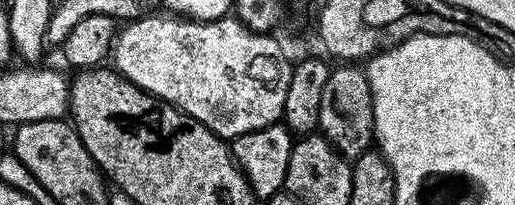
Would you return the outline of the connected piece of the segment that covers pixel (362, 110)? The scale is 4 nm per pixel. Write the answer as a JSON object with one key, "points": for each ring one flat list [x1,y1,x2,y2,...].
{"points":[[339,64,334,67,321,92,321,116,319,130,331,141,331,146,348,160,360,158,372,149,375,141,373,124,373,96,364,69,355,64]]}

